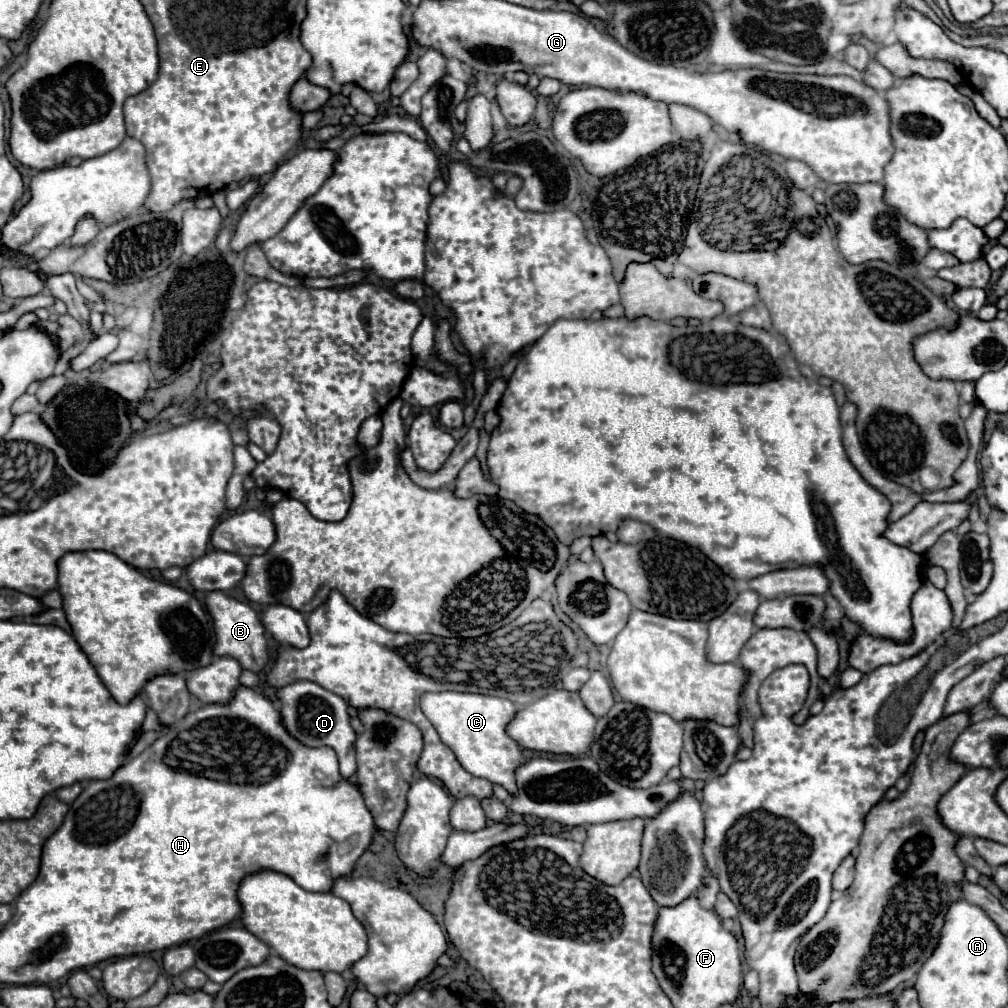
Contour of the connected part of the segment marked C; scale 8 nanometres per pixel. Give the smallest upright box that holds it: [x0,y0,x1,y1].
[422,692,524,796]

